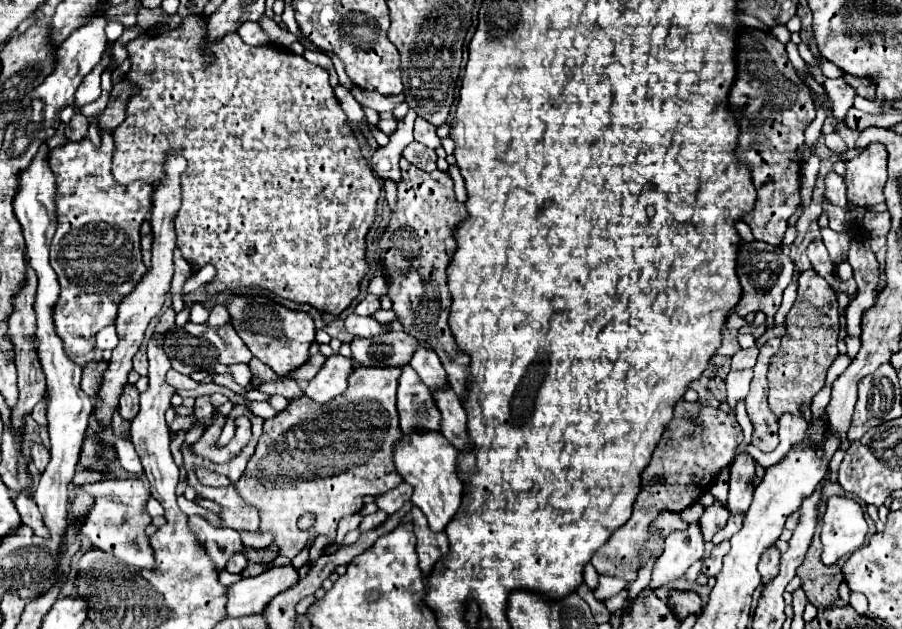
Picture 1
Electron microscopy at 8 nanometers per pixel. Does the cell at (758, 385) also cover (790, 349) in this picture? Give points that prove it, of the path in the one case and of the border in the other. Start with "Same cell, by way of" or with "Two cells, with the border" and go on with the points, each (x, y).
Two cells, with the border (778, 418), (771, 411), (771, 408), (768, 404), (768, 368), (770, 365), (771, 357), (774, 357), (777, 354), (777, 351), (780, 349), (781, 338)

